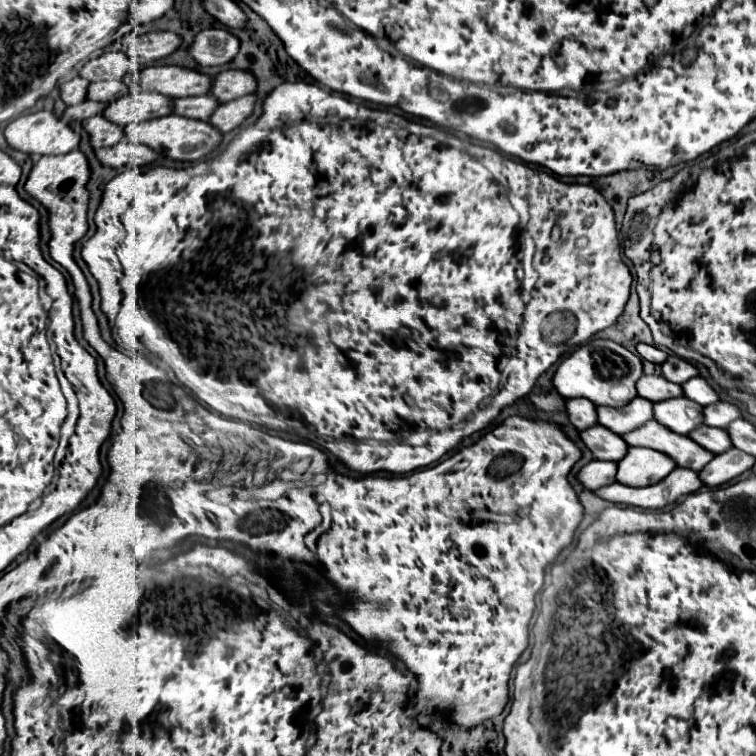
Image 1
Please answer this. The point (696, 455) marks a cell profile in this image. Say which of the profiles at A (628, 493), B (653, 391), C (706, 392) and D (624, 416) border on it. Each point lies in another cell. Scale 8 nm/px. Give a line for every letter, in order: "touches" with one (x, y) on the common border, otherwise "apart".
A: touches (687, 468)
B: apart
C: apart
D: touches (637, 427)

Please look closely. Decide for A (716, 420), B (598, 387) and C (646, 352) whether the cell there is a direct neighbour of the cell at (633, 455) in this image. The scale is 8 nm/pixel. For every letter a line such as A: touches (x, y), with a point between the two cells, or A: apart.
A: apart
B: apart
C: apart

